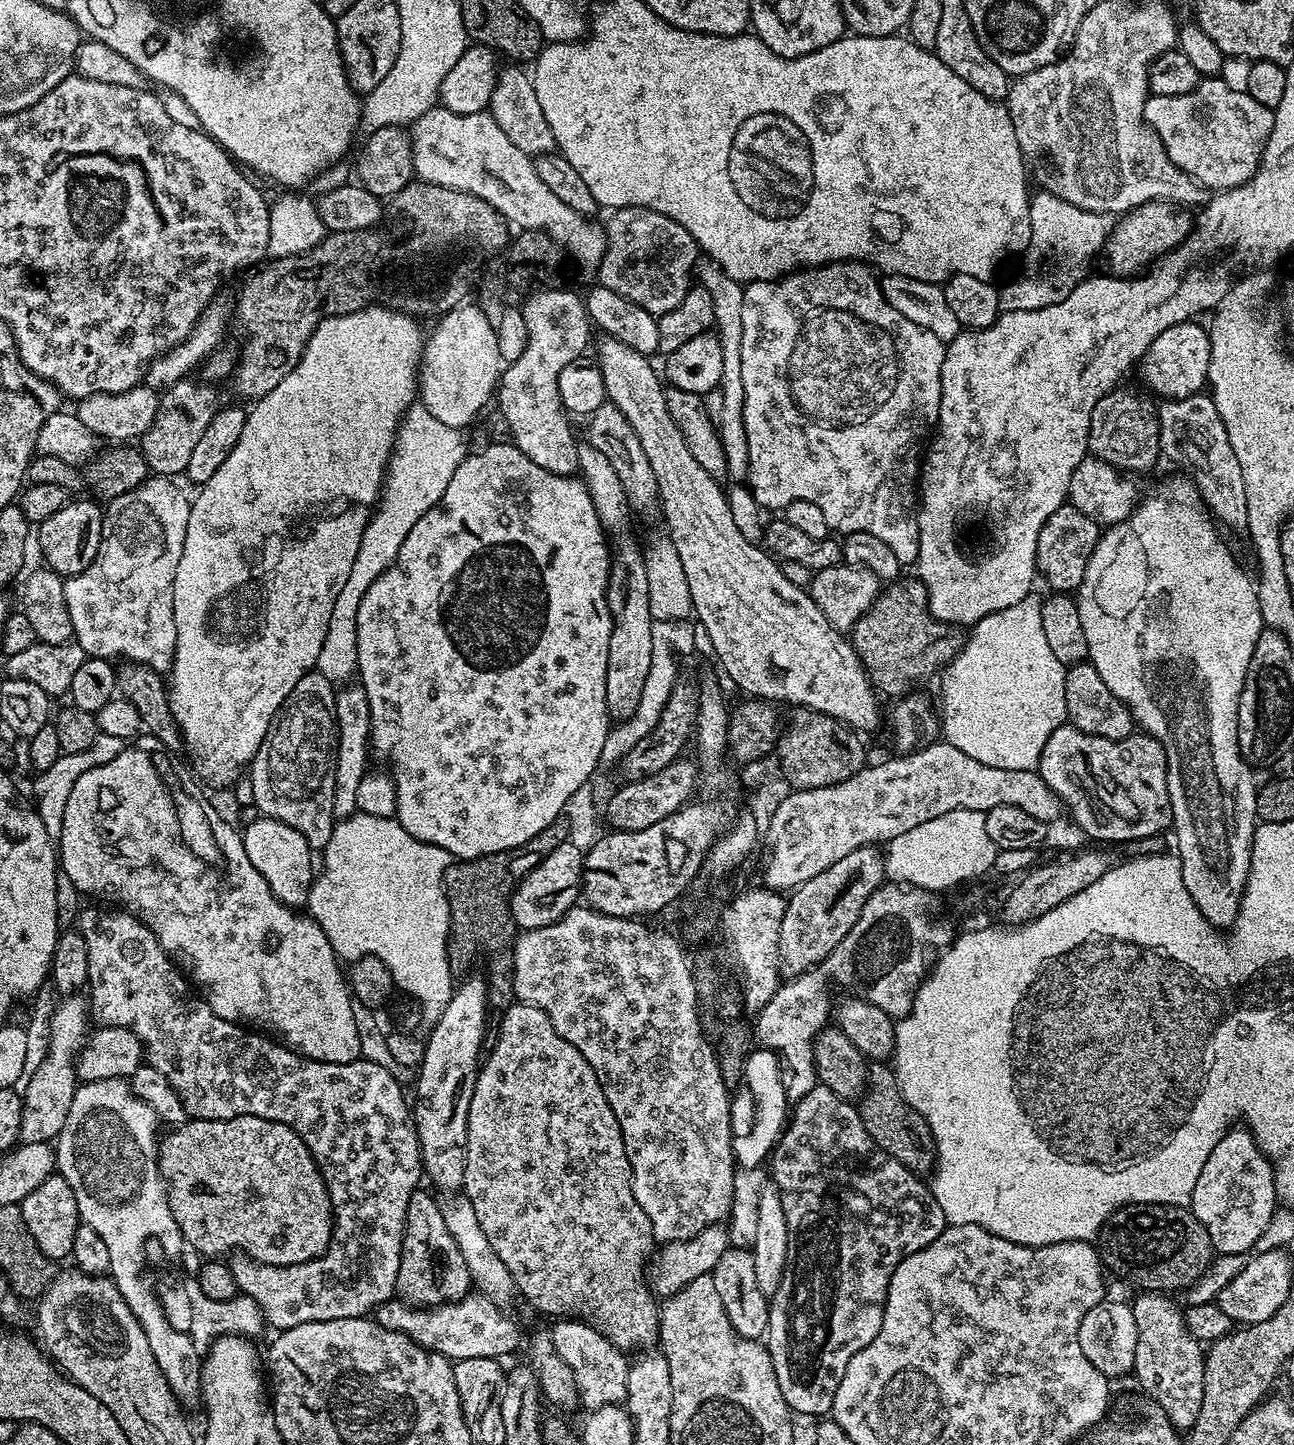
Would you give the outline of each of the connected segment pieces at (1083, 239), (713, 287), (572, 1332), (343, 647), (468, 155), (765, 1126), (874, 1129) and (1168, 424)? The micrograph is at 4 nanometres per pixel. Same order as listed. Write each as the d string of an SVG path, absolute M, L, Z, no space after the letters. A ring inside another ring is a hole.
M1044 192L1032 196L1028 210L1028 245L1022 254L1022 270L1018 277L1012 279L999 289L999 306L1003 312L1014 310L1038 310L1062 302L1083 279L1092 258L1103 251L1106 241L1114 229L1115 217L1111 213L1084 211L1080 207L1070 206L1065 200L1051 193Z
M715 262L701 263L698 268L699 285L707 290L714 302L714 330L722 346L722 378L720 389L723 394L723 407L717 420L717 432L723 444L723 454L727 462L727 475L736 482L748 479L749 448L744 426L745 387L742 381L742 302L743 285L726 274L722 266Z
M560 1318L550 1328L554 1350L573 1370L579 1388L579 1399L585 1409L601 1408L607 1404L623 1405L628 1399L629 1357L615 1348L602 1332L579 1318Z
M419 402L413 403L401 417L396 429L396 440L388 457L384 487L380 490L374 511L368 517L368 525L362 534L362 546L358 546L358 558L354 558L350 578L346 578L346 586L338 590L334 610L330 610L326 638L322 642L322 652L316 659L316 668L326 679L348 682L357 675L358 602L362 602L362 594L370 590L374 578L381 576L398 558L398 550L402 550L402 542L406 542L406 534L410 534L414 522L429 512L442 498L446 486L450 486L454 470L458 470L470 452L464 435L461 429L446 426L446 422L438 422L438 418L434 418L434 414L430 414L430 410L426 410Z
M443 106L431 108L426 114L412 121L410 139L414 170L421 181L477 195L517 229L549 232L560 244L561 249L567 255L569 252L576 259L576 264L582 271L592 272L592 274L599 273L600 264L608 249L608 234L605 225L601 221L599 224L592 216L583 216L581 212L574 210L566 202L562 202L562 198L558 198L554 190L550 190L550 186L546 186L546 182L542 182L542 178L538 176L533 157L523 153L506 136L505 131L498 126L498 122L495 121L490 111L485 110L476 114L454 114L454 110Z
M758 1046L742 1062L742 1078L755 1100L755 1120L750 1134L733 1143L733 1159L740 1168L756 1169L761 1167L775 1149L780 1135L787 1125L790 1114L790 1101L787 1094L787 1083L783 1067L778 1055L766 1046ZM755 1068L768 1068L768 1076L760 1080L760 1088L756 1082Z
M873 1061L867 1067L867 1086L859 1101L858 1111L867 1133L874 1138L880 1149L886 1150L914 1173L933 1171L936 1148L928 1120L906 1102L897 1082L895 1069L889 1063Z
M1197 394L1165 400L1158 411L1163 459L1173 460L1181 468L1177 469L1190 477L1192 483L1197 485L1203 503L1217 517L1220 515L1232 528L1247 529L1245 479L1242 478L1237 455L1230 446L1229 435L1211 395Z

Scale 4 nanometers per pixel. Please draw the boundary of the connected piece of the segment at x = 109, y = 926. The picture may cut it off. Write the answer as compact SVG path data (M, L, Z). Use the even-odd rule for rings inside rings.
M100 906L104 908L88 908L84 913L81 911L78 916L78 930L82 934L82 938L86 938L86 950L88 951L88 983L87 987L92 988L92 1000L90 996L90 1008L96 1016L100 1019L99 1023L101 1025L112 1027L118 1026L119 1028L125 1028L130 1030L135 1034L140 1043L144 1046L144 1054L146 1057L146 1063L150 1066L154 1066L154 1070L159 1070L162 1074L166 1074L166 1082L170 1082L170 1086L174 1086L174 1090L178 1094L178 1098L182 1098L184 1103L184 1108L188 1111L189 1117L193 1120L222 1120L222 1119L234 1119L239 1115L256 1115L258 1118L272 1119L274 1122L284 1123L288 1127L292 1127L294 1131L297 1132L298 1137L302 1138L302 1142L309 1147L310 1154L314 1159L316 1159L316 1167L319 1168L322 1178L324 1179L324 1185L328 1191L328 1197L332 1203L332 1240L328 1243L328 1249L323 1252L320 1256L316 1257L315 1260L307 1260L301 1264L287 1264L286 1266L278 1266L277 1264L263 1264L255 1260L253 1256L247 1254L236 1254L227 1261L230 1266L230 1270L234 1274L234 1282L238 1282L241 1293L243 1295L249 1296L250 1298L256 1300L258 1306L260 1307L261 1314L264 1316L265 1321L269 1325L273 1324L276 1330L283 1330L285 1328L293 1328L294 1326L302 1326L306 1322L322 1322L323 1320L337 1320L338 1318L354 1318L355 1316L367 1317L369 1313L384 1304L385 1301L393 1299L394 1293L396 1292L396 1279L398 1278L398 1266L400 1265L400 1255L402 1254L402 1238L404 1237L404 1224L406 1223L406 1210L408 1209L408 1203L413 1194L421 1187L420 1176L422 1180L422 1157L420 1155L420 1139L416 1137L416 1130L413 1121L410 1119L410 1104L404 1101L404 1092L400 1089L400 1084L396 1081L397 1073L391 1068L383 1068L380 1065L376 1065L372 1061L366 1059L358 1059L354 1062L346 1062L345 1064L331 1064L330 1062L318 1062L317 1060L311 1060L309 1056L301 1056L298 1052L293 1052L291 1048L285 1046L283 1043L277 1042L275 1039L269 1038L267 1035L261 1034L256 1030L245 1031L243 1027L239 1024L231 1024L226 1022L226 1018L218 1018L218 1014L214 1014L214 1010L210 1010L210 1006L203 1000L193 989L190 987L189 981L186 979L185 973L181 971L179 967L174 963L171 956L165 952L164 947L162 947L156 940L156 936L152 931L145 926L137 916L131 916L130 913L123 910L113 910L108 906Z

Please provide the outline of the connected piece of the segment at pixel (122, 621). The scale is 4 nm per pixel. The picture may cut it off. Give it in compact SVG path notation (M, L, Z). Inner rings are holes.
M153 475L137 488L107 501L102 508L102 538L94 562L90 562L86 570L65 579L64 593L66 607L70 609L72 634L88 656L124 656L120 658L133 664L147 664L161 674L171 669L176 649L174 574L178 574L192 509L190 496L176 483L167 476Z

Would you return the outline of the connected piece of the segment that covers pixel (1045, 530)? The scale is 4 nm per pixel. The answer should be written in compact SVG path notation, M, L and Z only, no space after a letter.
M1072 503L1065 504L1038 530L1038 546L1036 547L1036 571L1049 584L1053 593L1072 594L1079 589L1082 578L1086 574L1086 566L1090 562L1090 554L1094 554L1094 546L1100 541L1102 531L1097 517L1088 516L1078 510Z

